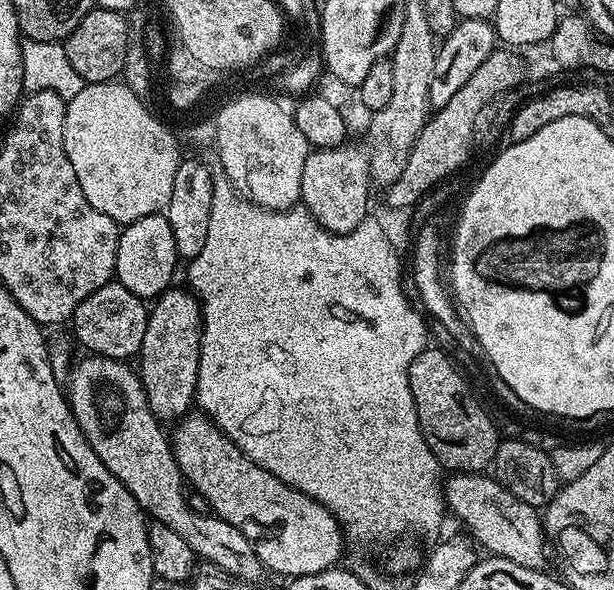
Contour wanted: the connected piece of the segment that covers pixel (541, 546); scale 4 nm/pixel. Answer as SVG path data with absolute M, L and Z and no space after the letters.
M454 472L445 479L444 497L446 500L446 509L451 515L462 521L462 526L467 530L469 537L479 546L486 549L487 555L512 560L512 564L520 564L524 568L533 570L543 569L546 554L548 558L548 542L544 537L544 522L540 517L539 511L535 507L524 504L507 486L503 486L497 478L487 476L482 472Z

